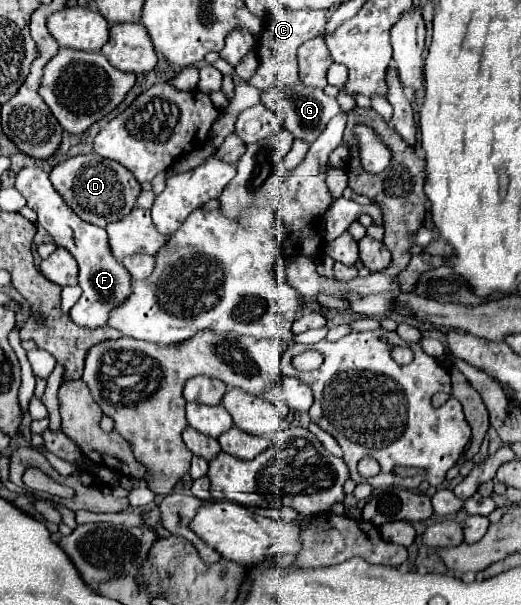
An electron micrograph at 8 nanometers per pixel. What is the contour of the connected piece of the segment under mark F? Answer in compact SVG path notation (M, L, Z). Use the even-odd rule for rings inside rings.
M40 166L32 168L22 168L16 174L16 190L26 198L28 206L38 214L38 224L48 230L56 246L66 248L78 262L80 274L78 274L78 284L82 288L82 296L70 310L70 318L78 326L86 328L100 328L106 326L110 312L132 294L132 278L128 278L128 272L124 266L120 266L120 260L116 260L110 252L108 246L108 234L104 228L98 228L94 224L88 224L80 220L64 202L64 198L54 190L48 172L42 170Z

